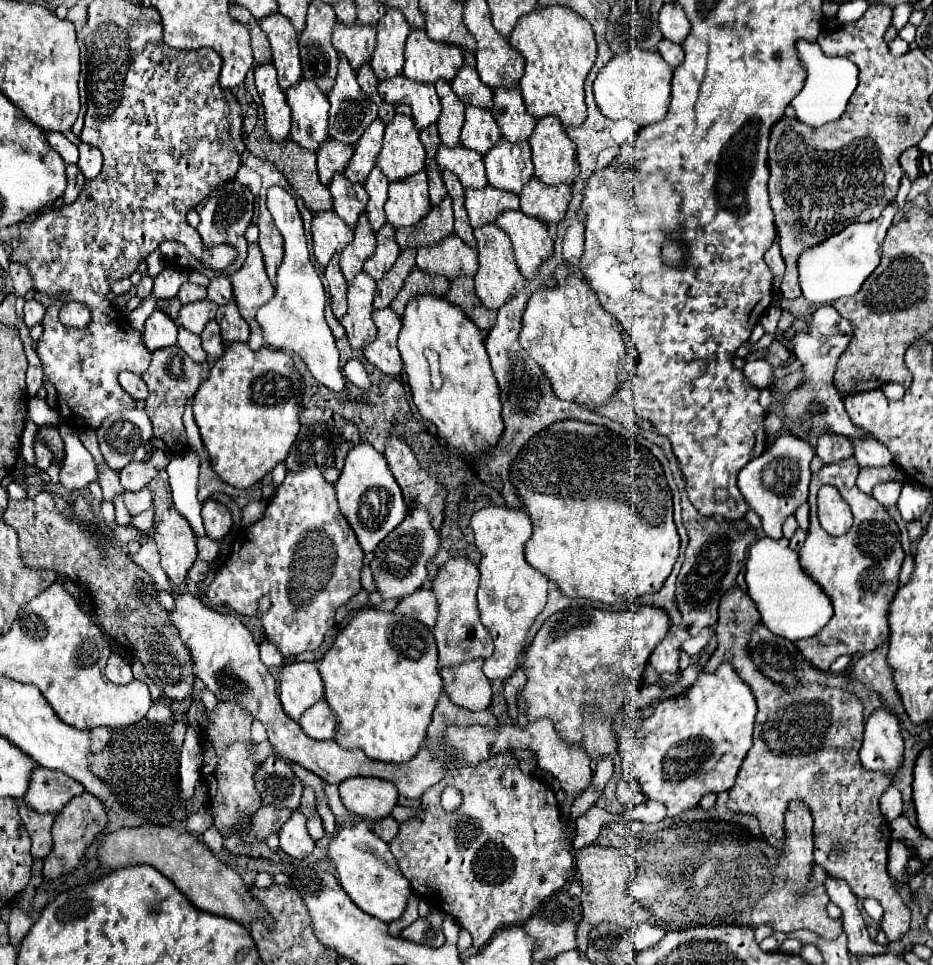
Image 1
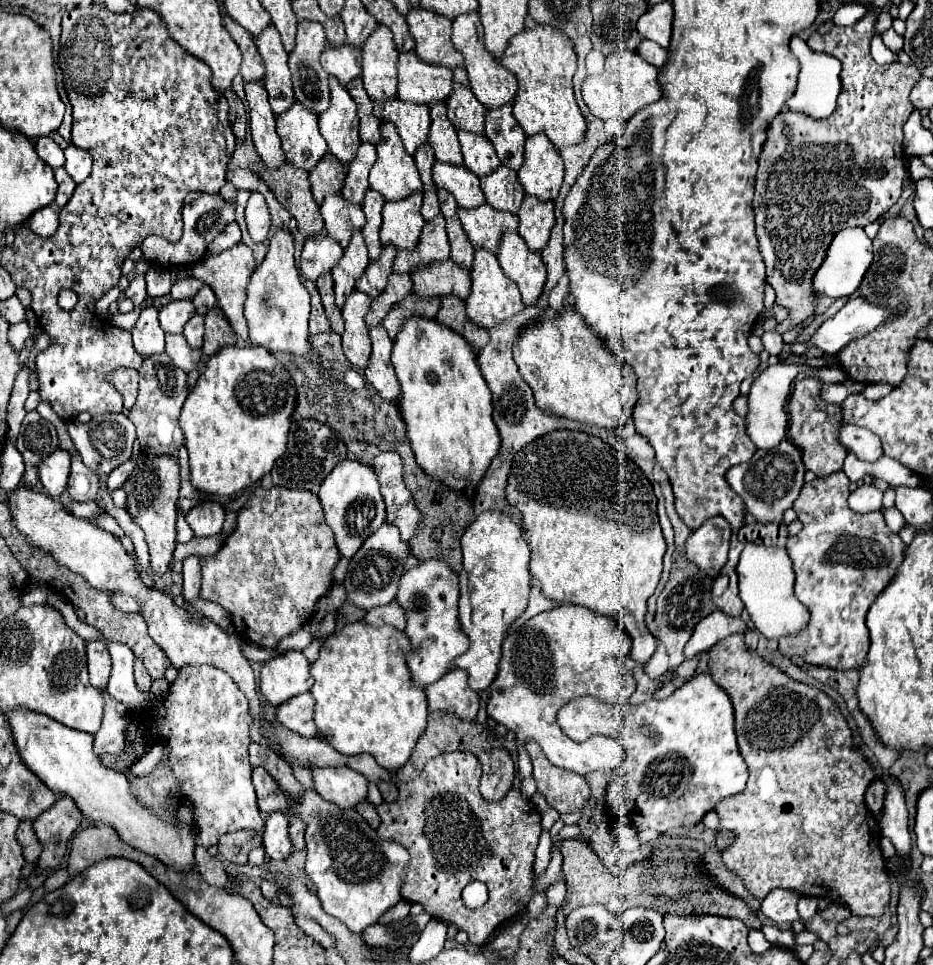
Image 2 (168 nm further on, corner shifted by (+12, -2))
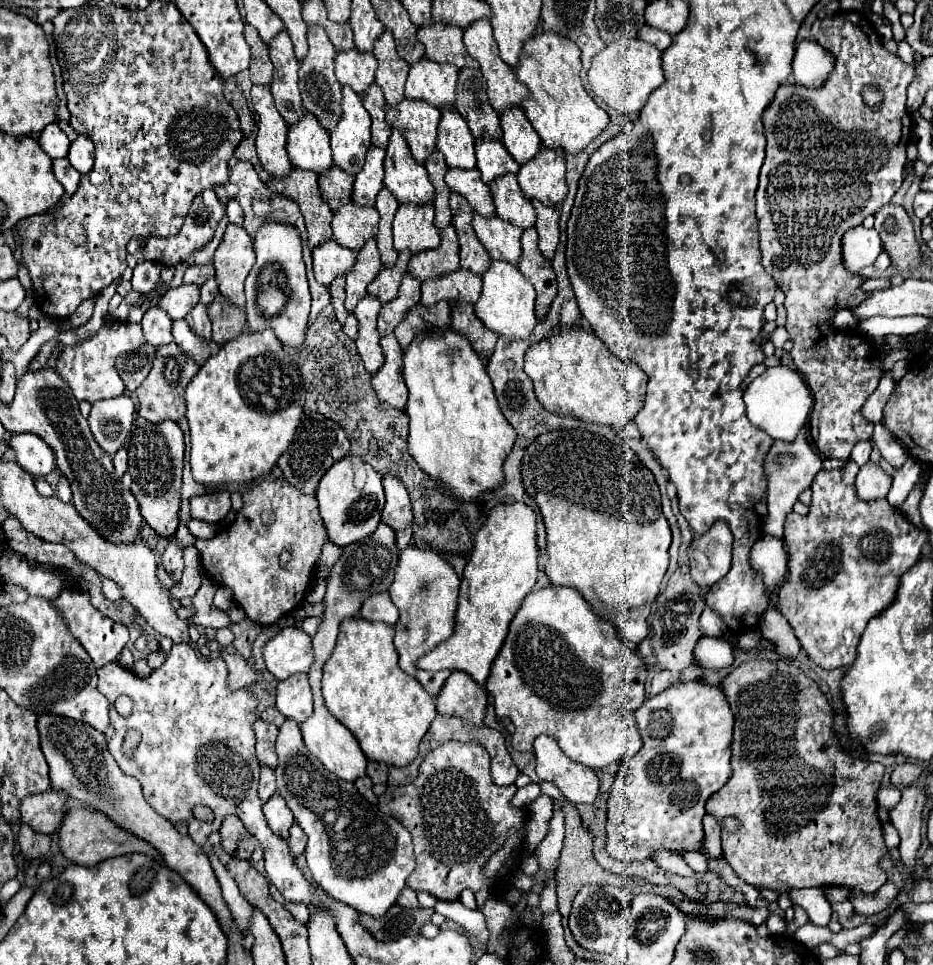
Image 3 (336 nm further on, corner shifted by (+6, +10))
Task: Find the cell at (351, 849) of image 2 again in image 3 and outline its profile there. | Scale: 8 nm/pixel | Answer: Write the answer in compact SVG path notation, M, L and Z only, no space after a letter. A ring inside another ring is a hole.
M285 719L275 743L277 751L277 793L295 815L297 825L307 835L307 867L317 885L333 899L371 917L383 917L395 905L405 879L415 867L413 841L409 831L371 805L353 783L331 775L315 759L301 737L299 723Z

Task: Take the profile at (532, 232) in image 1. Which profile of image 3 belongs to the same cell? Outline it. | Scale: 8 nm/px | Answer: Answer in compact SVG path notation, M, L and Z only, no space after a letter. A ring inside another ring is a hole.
M535 229L523 231L521 247L523 247L523 257L519 261L519 271L525 275L527 281L531 281L531 285L537 291L535 311L537 311L537 319L543 321L547 317L547 311L549 311L555 295L557 295L555 273L553 273L551 261L545 259L537 247L537 231Z

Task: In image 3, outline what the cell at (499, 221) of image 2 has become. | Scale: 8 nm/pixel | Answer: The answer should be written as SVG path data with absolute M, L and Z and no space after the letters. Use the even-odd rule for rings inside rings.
M475 213L473 217L473 229L491 255L491 259L507 259L507 263L517 265L521 259L521 245L519 237L523 233L521 227L515 227L497 215L491 219L483 219Z

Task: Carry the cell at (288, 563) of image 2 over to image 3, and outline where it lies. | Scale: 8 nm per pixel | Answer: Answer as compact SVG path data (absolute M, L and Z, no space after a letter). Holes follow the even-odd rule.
M285 479L263 481L251 487L243 493L243 501L245 507L237 513L235 523L227 531L211 539L197 539L195 547L207 577L231 589L235 601L251 621L273 625L279 617L303 603L327 533L319 517L315 495L297 491ZM285 549L289 549L293 557L287 565L281 565L279 555Z

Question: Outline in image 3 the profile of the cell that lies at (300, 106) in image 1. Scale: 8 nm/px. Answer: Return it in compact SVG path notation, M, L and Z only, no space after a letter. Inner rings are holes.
M305 115L305 119L299 119L299 123L289 129L287 155L297 169L315 171L319 175L331 169L329 133L319 127L319 121L315 121L313 115Z

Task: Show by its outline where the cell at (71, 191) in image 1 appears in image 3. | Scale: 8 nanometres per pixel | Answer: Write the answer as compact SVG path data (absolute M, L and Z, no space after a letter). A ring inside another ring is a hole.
M55 159L53 161L53 173L55 173L57 181L65 187L65 191L69 195L73 195L77 191L77 185L79 185L81 175L71 167L69 159Z

